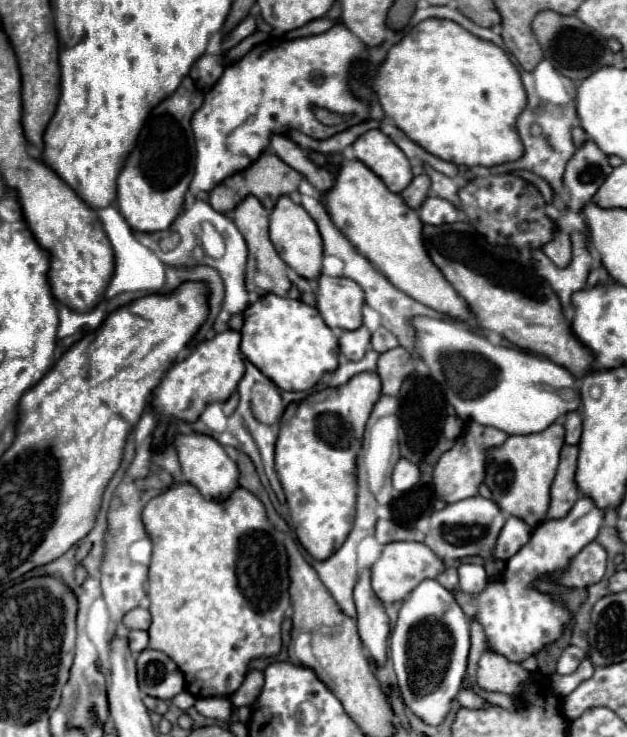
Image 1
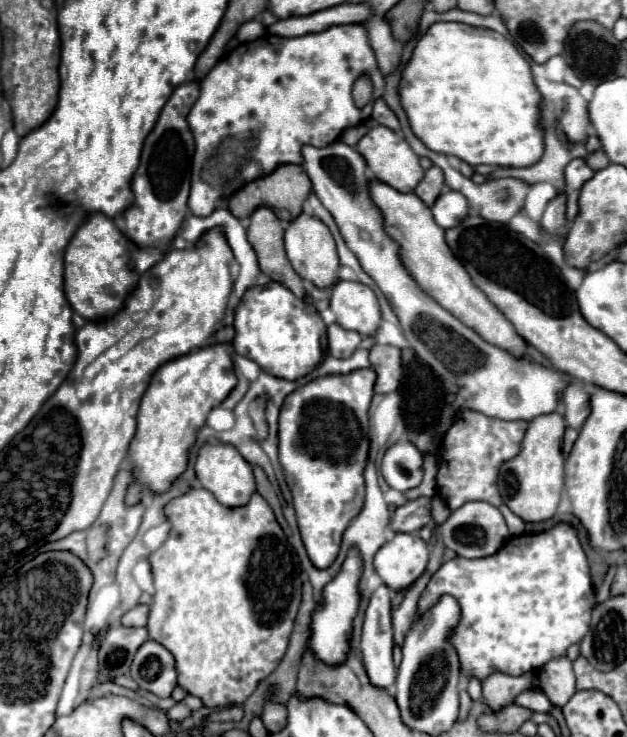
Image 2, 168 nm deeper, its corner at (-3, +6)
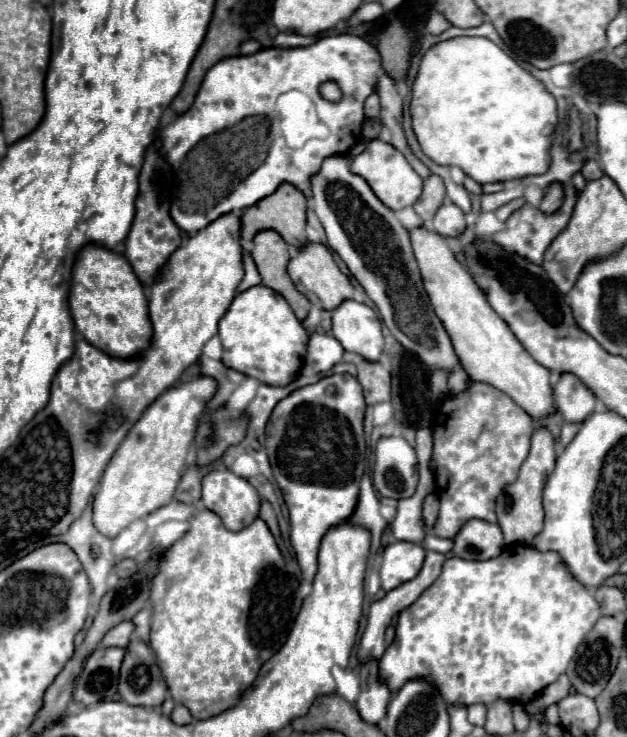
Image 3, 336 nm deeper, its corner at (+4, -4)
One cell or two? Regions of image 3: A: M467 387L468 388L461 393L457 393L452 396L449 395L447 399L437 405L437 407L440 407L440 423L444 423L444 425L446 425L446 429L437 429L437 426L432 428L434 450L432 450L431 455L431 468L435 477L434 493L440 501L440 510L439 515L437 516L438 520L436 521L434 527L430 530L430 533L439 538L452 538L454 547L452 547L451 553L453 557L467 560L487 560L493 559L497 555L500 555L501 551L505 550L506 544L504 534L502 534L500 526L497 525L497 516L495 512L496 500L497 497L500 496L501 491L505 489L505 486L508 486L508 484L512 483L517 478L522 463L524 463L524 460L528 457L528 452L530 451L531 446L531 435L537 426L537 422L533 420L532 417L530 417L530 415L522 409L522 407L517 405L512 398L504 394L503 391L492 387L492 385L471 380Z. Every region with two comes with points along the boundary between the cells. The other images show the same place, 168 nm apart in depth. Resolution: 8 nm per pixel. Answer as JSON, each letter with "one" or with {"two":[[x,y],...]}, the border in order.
{"A":{"two":[[496,522],[490,522],[477,517],[470,518],[452,538]]}}

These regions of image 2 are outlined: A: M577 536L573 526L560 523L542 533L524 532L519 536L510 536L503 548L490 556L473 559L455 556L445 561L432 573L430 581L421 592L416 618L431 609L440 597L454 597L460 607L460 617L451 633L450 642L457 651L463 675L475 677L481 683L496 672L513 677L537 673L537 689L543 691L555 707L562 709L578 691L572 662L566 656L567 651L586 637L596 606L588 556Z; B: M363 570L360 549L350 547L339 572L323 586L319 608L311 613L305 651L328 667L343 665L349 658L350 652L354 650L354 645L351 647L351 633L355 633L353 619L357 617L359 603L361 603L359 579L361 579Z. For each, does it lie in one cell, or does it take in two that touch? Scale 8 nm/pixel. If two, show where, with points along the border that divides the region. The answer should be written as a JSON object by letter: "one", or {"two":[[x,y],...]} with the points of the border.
{"A":{"two":[[566,656],[559,656],[549,660],[537,673]]},"B":"one"}

